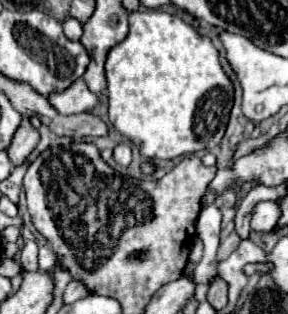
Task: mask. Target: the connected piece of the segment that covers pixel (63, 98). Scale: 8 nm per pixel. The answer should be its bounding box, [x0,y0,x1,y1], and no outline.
[48,79,100,115]

